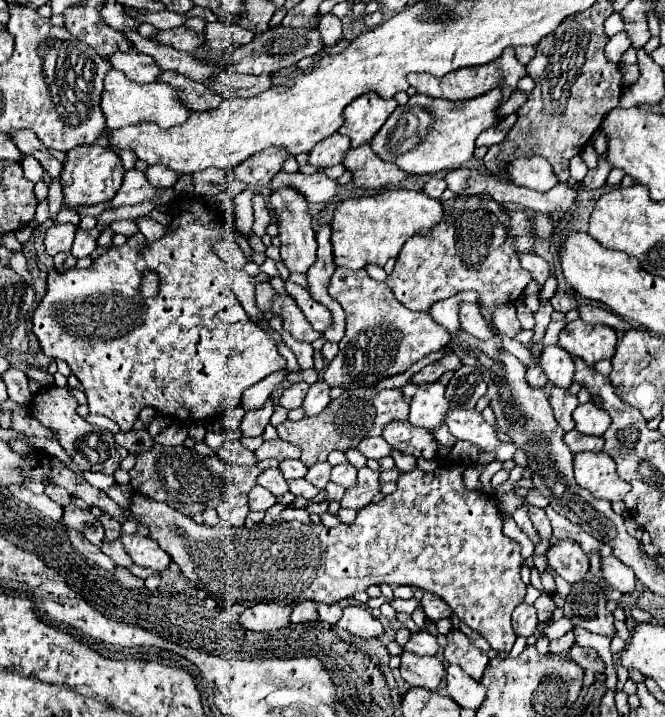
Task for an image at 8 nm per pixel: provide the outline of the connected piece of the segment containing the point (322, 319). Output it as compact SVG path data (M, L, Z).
M287 280L287 282L285 282L285 288L287 288L287 292L295 298L297 306L303 310L305 318L309 320L309 324L311 324L317 332L323 334L325 328L331 326L331 312L329 312L323 304L315 302L315 300L311 298L309 290L305 290L303 286L293 284L291 280Z

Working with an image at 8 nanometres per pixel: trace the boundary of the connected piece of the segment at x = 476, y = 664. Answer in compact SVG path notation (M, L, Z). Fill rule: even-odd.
M451 630L447 634L447 646L443 650L443 658L449 664L461 666L475 680L481 680L489 662L487 654L481 652L461 630Z

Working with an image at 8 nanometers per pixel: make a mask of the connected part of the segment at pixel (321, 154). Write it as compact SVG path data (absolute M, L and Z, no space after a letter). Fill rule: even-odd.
M335 132L331 136L327 136L325 140L321 140L309 154L309 164L319 166L321 170L325 166L333 166L333 164L341 164L345 160L347 150L351 148L351 140L347 140L347 136Z

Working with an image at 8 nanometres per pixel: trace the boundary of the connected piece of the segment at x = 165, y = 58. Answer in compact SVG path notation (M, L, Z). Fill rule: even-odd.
M127 29L123 33L133 42L138 52L152 56L162 71L179 72L191 80L204 84L207 84L210 78L219 72L216 66L197 62L188 52L178 51L170 46L145 39L137 30Z

